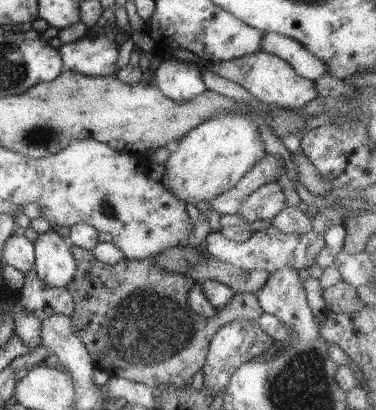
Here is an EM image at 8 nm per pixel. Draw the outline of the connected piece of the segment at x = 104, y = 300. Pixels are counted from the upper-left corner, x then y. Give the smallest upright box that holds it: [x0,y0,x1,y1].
[65,246,264,388]

